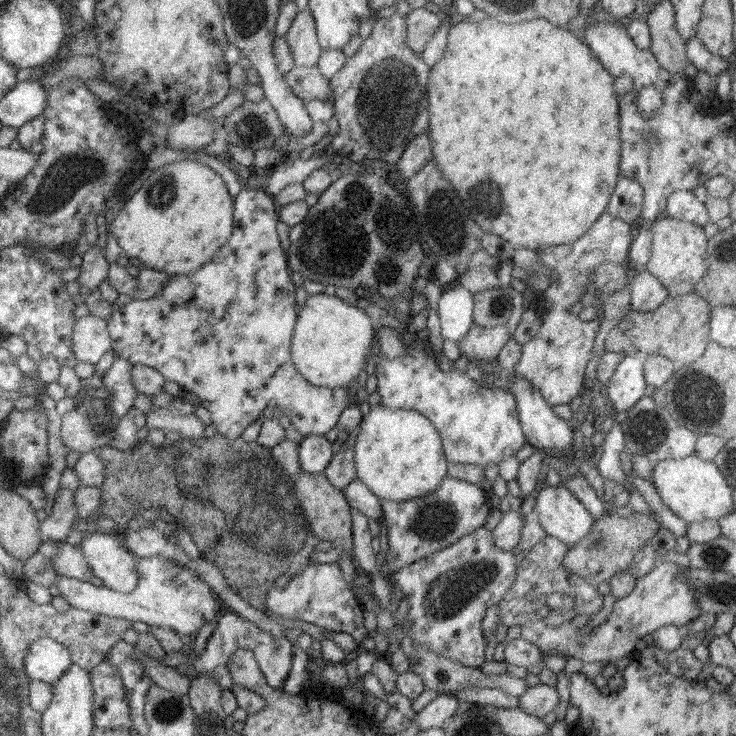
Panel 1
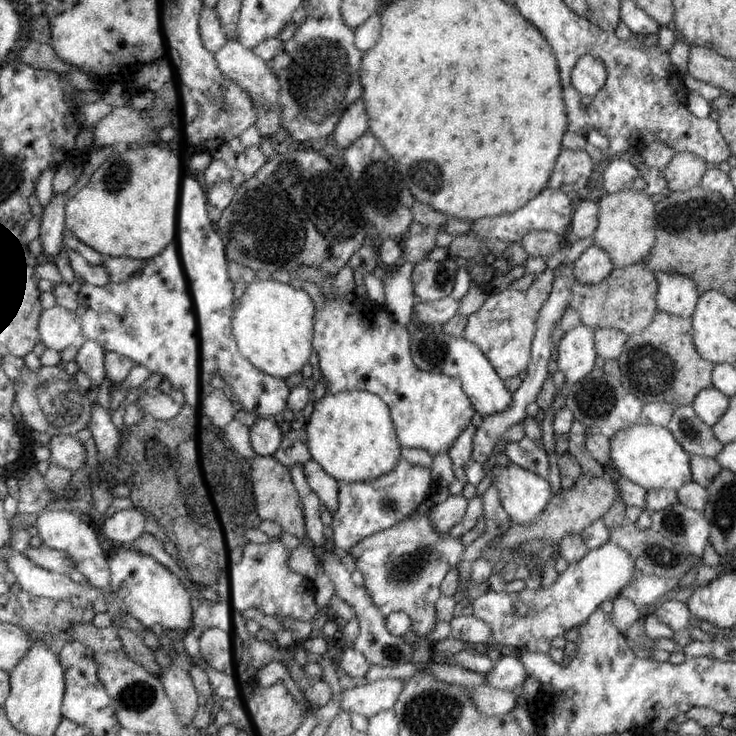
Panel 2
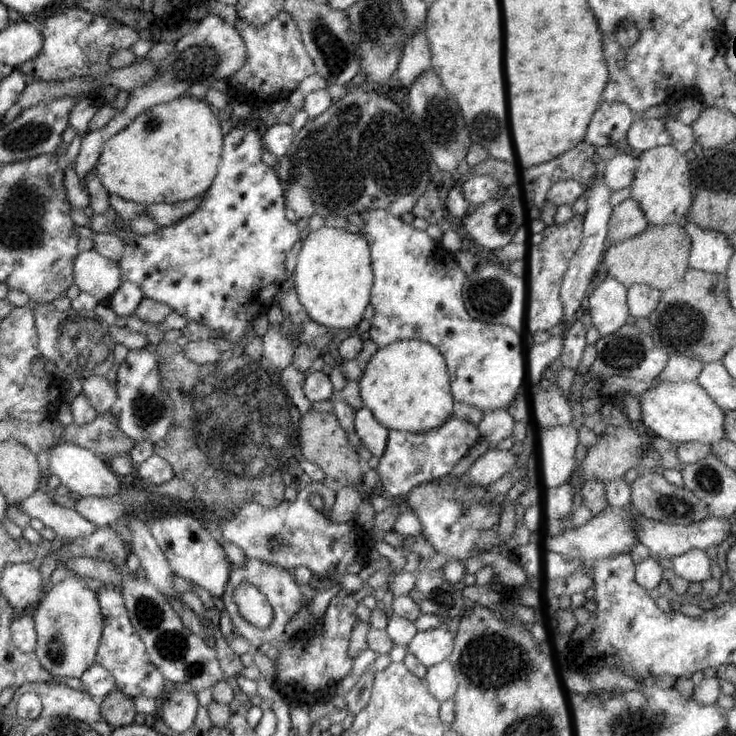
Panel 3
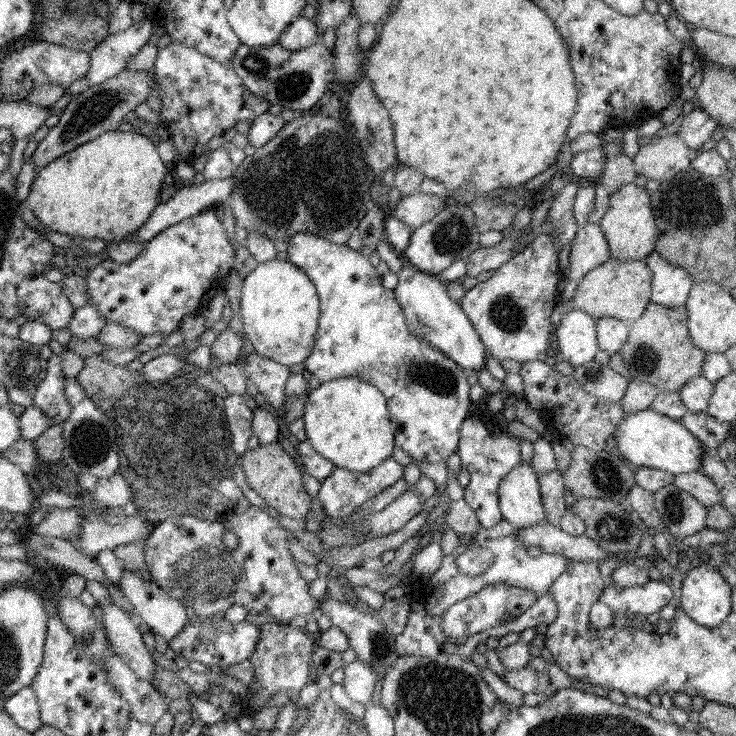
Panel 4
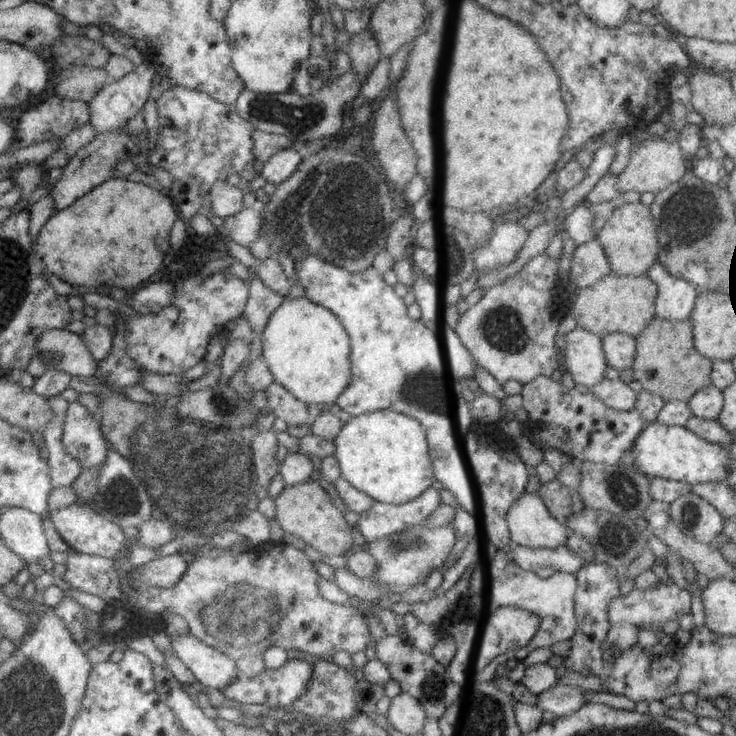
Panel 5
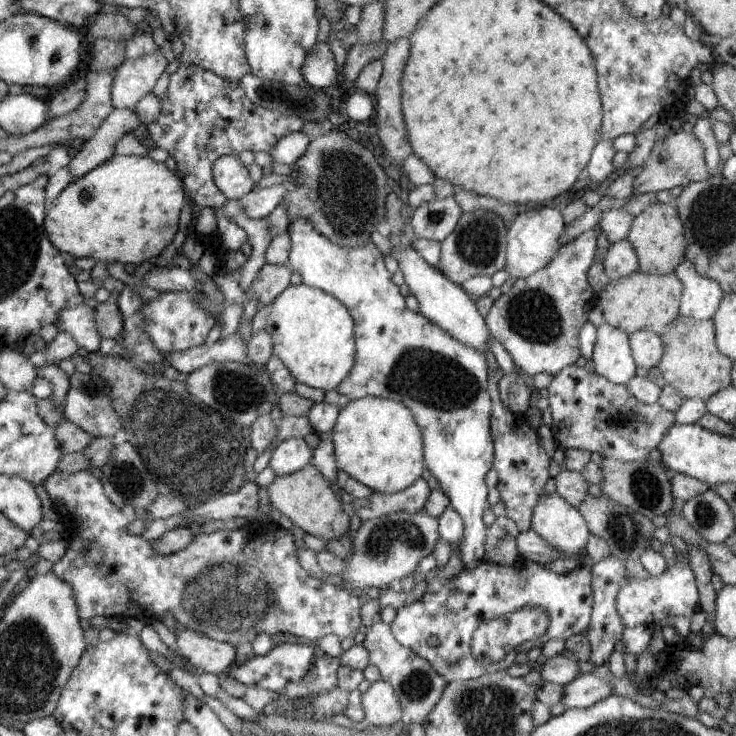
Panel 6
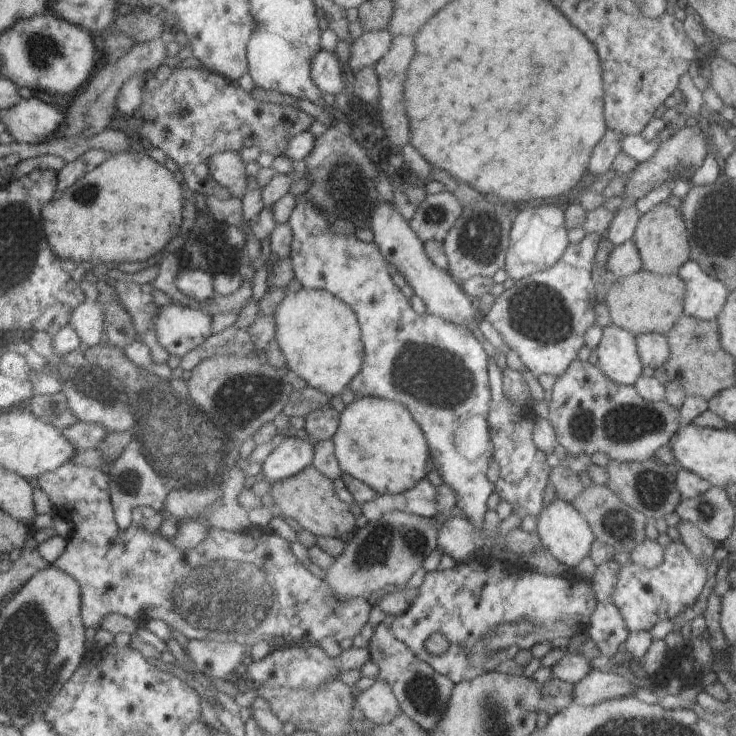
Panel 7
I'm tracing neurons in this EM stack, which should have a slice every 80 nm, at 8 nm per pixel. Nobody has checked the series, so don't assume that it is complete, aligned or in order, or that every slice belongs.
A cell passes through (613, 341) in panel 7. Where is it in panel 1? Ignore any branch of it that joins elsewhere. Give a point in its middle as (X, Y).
(626, 387)

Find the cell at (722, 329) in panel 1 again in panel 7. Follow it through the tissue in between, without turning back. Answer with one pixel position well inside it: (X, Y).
(706, 295)

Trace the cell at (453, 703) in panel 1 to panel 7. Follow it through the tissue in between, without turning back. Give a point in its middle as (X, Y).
(378, 703)

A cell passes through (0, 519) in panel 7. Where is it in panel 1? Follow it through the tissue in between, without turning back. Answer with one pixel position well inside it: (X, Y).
(14, 525)

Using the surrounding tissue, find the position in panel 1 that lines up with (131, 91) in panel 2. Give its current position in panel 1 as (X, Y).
(180, 106)

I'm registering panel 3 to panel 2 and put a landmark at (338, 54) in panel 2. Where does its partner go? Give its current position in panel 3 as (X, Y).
(400, 2)

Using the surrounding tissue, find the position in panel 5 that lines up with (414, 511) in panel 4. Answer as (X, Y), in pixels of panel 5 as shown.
(455, 538)

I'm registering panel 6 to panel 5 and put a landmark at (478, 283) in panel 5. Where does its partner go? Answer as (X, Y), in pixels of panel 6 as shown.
(508, 275)

